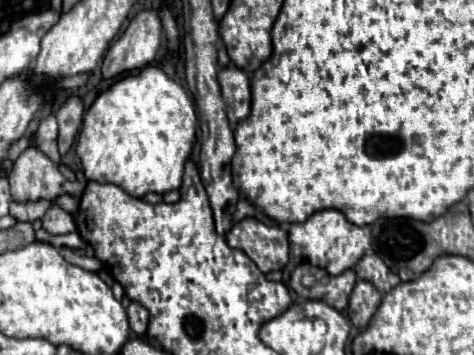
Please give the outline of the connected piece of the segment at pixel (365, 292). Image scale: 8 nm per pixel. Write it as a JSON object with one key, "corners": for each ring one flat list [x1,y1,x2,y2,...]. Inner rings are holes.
{"corners":[[358,280,352,296,350,296,350,306,348,306,348,318,352,320,352,324,360,330,364,330,370,322,370,318,374,316,376,308,380,306,380,292,374,288,374,284,366,282,366,280]]}

